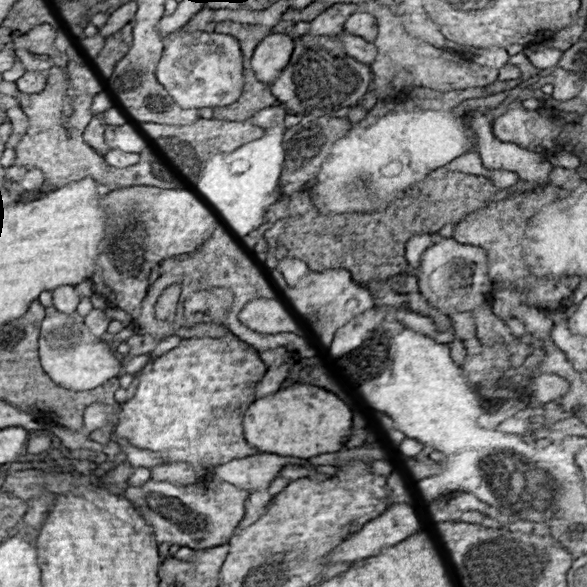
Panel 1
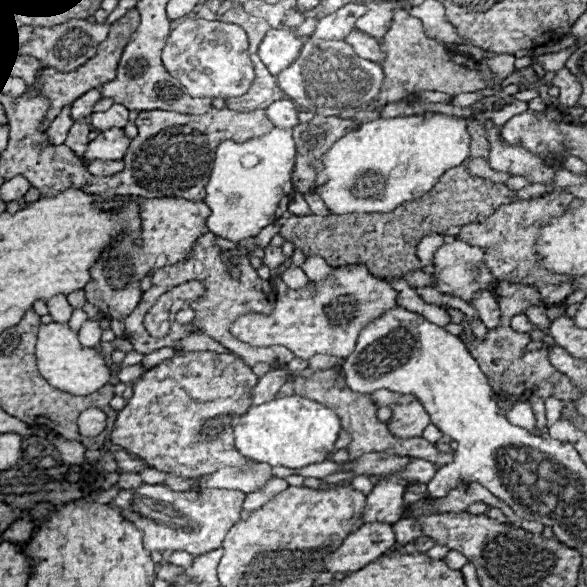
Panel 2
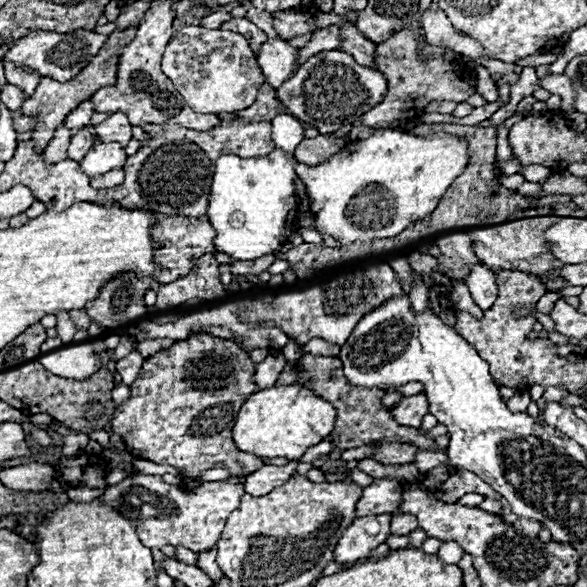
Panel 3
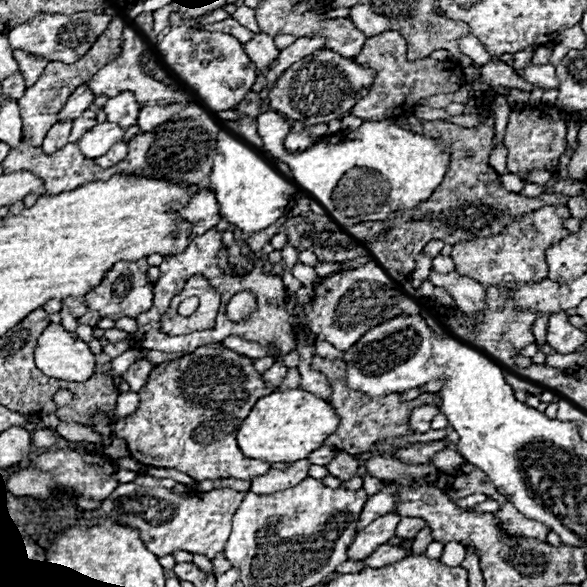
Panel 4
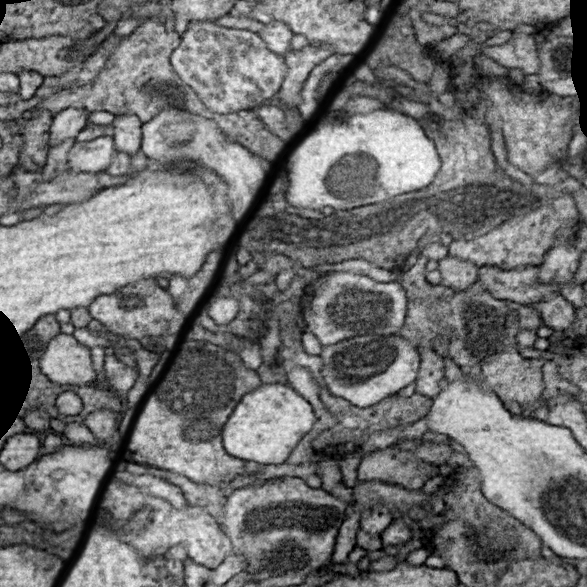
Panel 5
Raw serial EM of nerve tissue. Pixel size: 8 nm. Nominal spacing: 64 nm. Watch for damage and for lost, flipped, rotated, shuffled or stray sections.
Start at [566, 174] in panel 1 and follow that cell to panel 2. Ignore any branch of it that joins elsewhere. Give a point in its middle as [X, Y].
[584, 191]

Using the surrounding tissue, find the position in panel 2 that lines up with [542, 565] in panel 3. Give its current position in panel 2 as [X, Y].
[543, 570]

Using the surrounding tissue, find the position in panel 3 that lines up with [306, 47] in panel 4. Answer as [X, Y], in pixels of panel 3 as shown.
[315, 49]

